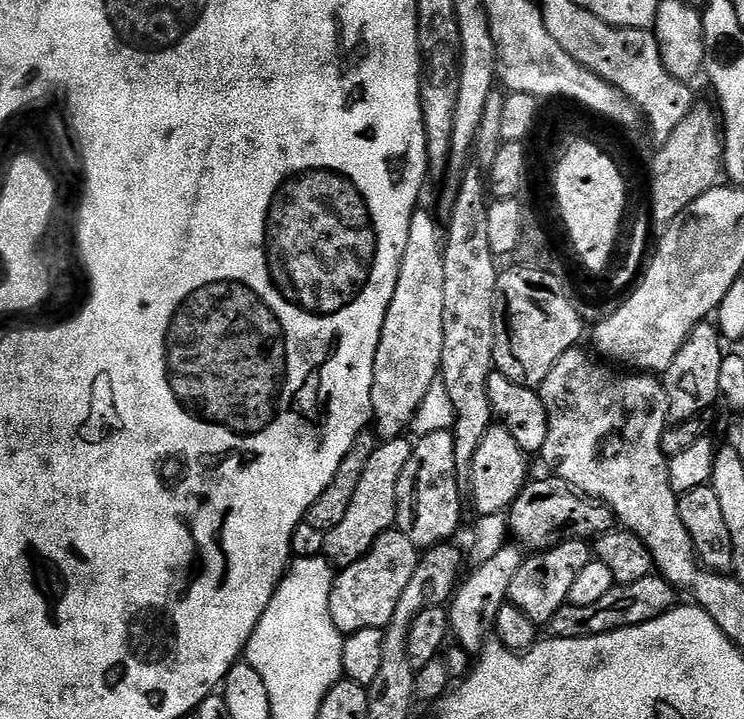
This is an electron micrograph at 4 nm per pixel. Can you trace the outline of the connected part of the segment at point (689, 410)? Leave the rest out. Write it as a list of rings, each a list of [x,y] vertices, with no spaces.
[[[703,322],[689,334],[688,340],[678,350],[677,357],[674,358],[670,366],[662,374],[662,383],[666,390],[666,398],[668,399],[668,415],[673,421],[679,422],[682,420],[693,420],[696,416],[703,416],[709,410],[708,407],[712,403],[721,399],[719,390],[719,370],[722,367],[722,362],[725,358],[725,349],[720,349],[722,345],[722,337],[719,327],[712,322]]]

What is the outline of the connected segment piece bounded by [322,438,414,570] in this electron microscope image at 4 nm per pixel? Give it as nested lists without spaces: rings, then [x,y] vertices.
[[[408,438],[377,443],[362,479],[354,490],[354,499],[350,502],[349,510],[342,517],[342,523],[334,526],[334,530],[324,533],[322,555],[333,569],[348,568],[358,562],[358,558],[365,556],[382,534],[393,531],[398,510],[398,478],[402,478],[402,470],[406,470],[406,462],[410,462],[413,447],[413,441]]]

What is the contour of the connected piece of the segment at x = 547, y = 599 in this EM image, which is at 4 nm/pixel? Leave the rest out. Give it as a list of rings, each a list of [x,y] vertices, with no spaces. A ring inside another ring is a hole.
[[[567,540],[558,546],[548,548],[545,552],[529,555],[518,570],[518,574],[514,574],[514,582],[510,582],[508,599],[535,624],[548,626],[554,616],[569,603],[568,595],[570,588],[574,586],[574,580],[593,559],[593,549],[586,540]]]

